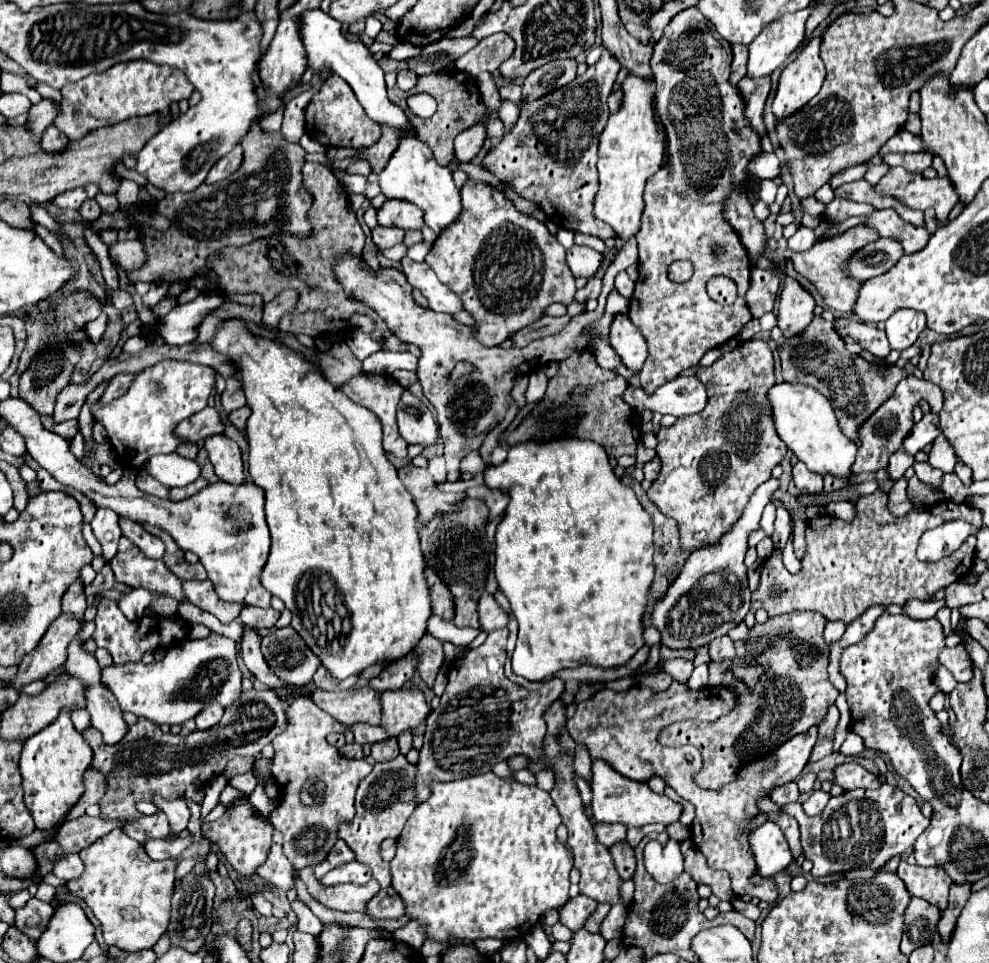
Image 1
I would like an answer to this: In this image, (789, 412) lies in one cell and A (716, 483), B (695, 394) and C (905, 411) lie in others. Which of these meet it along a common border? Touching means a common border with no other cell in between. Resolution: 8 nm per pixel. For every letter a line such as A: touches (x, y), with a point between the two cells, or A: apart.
A: touches (773, 419)
B: apart
C: touches (854, 461)

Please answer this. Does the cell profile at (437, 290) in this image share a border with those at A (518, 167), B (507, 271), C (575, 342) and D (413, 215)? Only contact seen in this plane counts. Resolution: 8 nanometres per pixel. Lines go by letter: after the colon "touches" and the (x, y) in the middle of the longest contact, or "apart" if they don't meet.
A: apart
B: touches (445, 283)
C: touches (438, 311)
D: apart

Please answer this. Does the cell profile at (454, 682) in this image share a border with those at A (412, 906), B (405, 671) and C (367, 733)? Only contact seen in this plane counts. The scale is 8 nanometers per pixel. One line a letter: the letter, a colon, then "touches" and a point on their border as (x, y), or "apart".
A: touches (450, 781)
B: apart
C: apart

